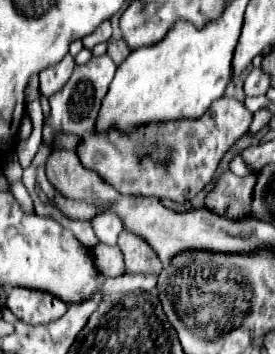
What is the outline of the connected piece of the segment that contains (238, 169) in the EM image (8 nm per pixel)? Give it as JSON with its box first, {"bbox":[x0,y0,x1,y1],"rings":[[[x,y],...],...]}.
{"bbox":[230,156,258,176],"rings":[[[236,156],[230,164],[230,170],[236,174],[236,176],[248,176],[248,174],[258,174],[256,170],[252,170],[240,156]]]}

